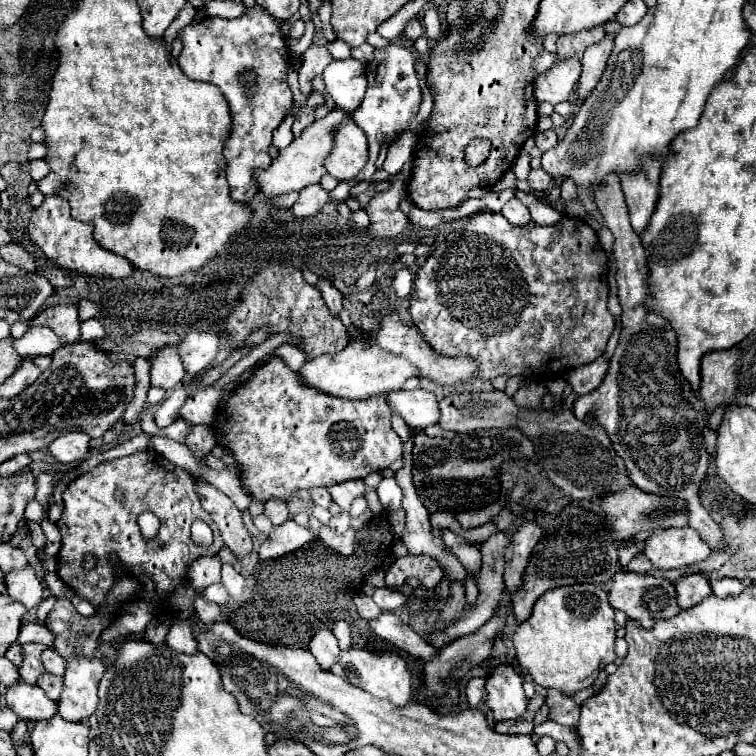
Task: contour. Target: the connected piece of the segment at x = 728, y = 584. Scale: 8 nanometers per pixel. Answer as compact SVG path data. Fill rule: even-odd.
M719 578L719 580L711 580L711 590L715 596L727 598L727 596L737 596L739 592L743 592L745 586L741 580L735 580L735 578Z

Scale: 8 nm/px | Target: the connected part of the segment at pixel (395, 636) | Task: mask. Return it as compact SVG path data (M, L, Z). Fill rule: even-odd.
M381 612L379 618L369 622L371 632L375 632L379 638L395 644L397 648L409 652L415 658L431 660L431 656L437 656L439 650L429 646L417 632L413 632L397 614L393 612Z

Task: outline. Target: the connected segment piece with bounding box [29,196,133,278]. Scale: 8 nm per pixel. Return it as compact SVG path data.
M45 196L43 204L39 208L33 208L33 216L29 220L29 238L47 254L51 262L67 270L111 278L125 278L133 272L133 266L125 258L105 250L95 242L93 224L71 218L69 204L61 196Z

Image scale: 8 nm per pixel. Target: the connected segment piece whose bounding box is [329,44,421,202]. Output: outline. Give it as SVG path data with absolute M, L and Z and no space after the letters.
M389 44L385 48L377 48L375 50L375 58L367 64L365 68L365 76L369 80L369 88L367 94L363 98L363 104L359 106L359 110L353 112L353 120L355 124L365 132L367 142L369 142L369 160L365 164L365 168L359 172L359 176L355 176L355 180L347 180L347 182L339 182L339 186L329 192L331 200L343 202L349 198L349 190L361 182L367 180L371 182L373 172L375 172L375 160L379 154L379 148L385 140L385 136L393 136L397 132L407 130L409 120L417 114L419 104L421 104L421 88L419 88L419 78L415 76L415 56L401 44Z

